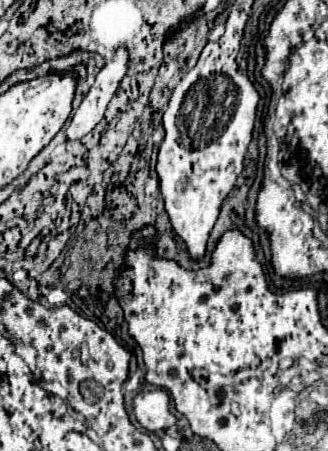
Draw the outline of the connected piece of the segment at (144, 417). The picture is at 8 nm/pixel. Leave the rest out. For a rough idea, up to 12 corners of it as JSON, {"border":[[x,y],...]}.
{"border":[[165,389],[133,399],[137,421],[147,431],[175,425]]}

